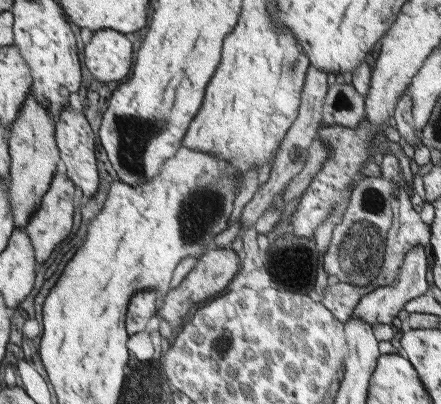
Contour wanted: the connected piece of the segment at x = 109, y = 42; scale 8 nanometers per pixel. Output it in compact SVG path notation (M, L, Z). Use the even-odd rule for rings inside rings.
M101 29L86 47L86 65L104 83L126 79L132 67L134 49L126 35L115 29Z

